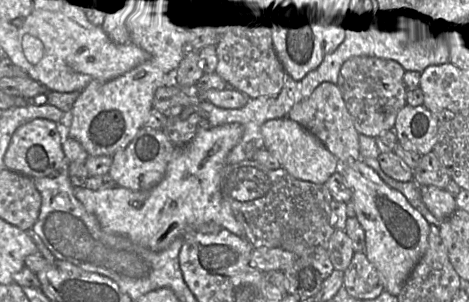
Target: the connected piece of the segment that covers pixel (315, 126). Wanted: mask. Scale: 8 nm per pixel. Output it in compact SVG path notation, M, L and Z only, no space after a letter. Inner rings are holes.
M322 82L319 84L309 97L291 108L287 117L314 134L340 163L361 159L358 139L360 133L355 128L342 92L336 83Z

